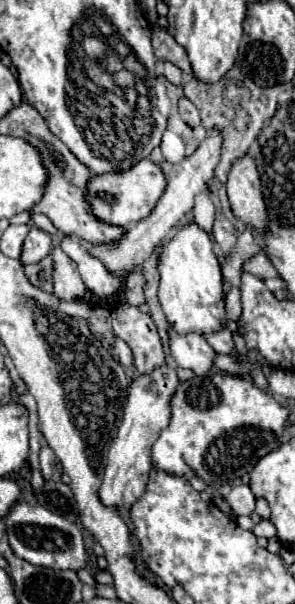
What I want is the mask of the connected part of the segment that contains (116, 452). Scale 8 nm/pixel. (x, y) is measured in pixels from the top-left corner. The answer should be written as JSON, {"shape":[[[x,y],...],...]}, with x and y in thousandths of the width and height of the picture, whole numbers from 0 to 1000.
{"shape":[[[549,604],[502,621],[475,621],[441,634],[434,664],[420,674],[420,690],[400,717],[366,747],[366,767],[353,776],[353,793],[339,803],[339,829],[353,836],[386,836],[434,843],[495,810],[502,783],[515,776],[508,743],[542,714],[576,700],[576,661],[603,641],[603,621],[590,608]]]}

